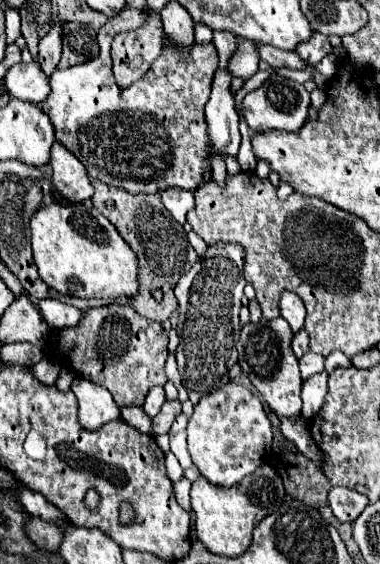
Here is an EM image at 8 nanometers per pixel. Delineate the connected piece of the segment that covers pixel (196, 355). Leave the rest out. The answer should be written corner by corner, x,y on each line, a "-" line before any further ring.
214,243
206,249
206,253
198,259
198,263
176,283
176,299
178,299
178,337
180,337
180,345
176,347
176,359
178,359
178,371
182,377
182,385
188,391
190,401
196,405
196,401
204,395
210,393
212,389
226,385
228,383
228,371
234,367
236,363
236,317
238,311
242,307
242,289
246,285
244,273
244,251
240,249
240,245
232,245
232,243

